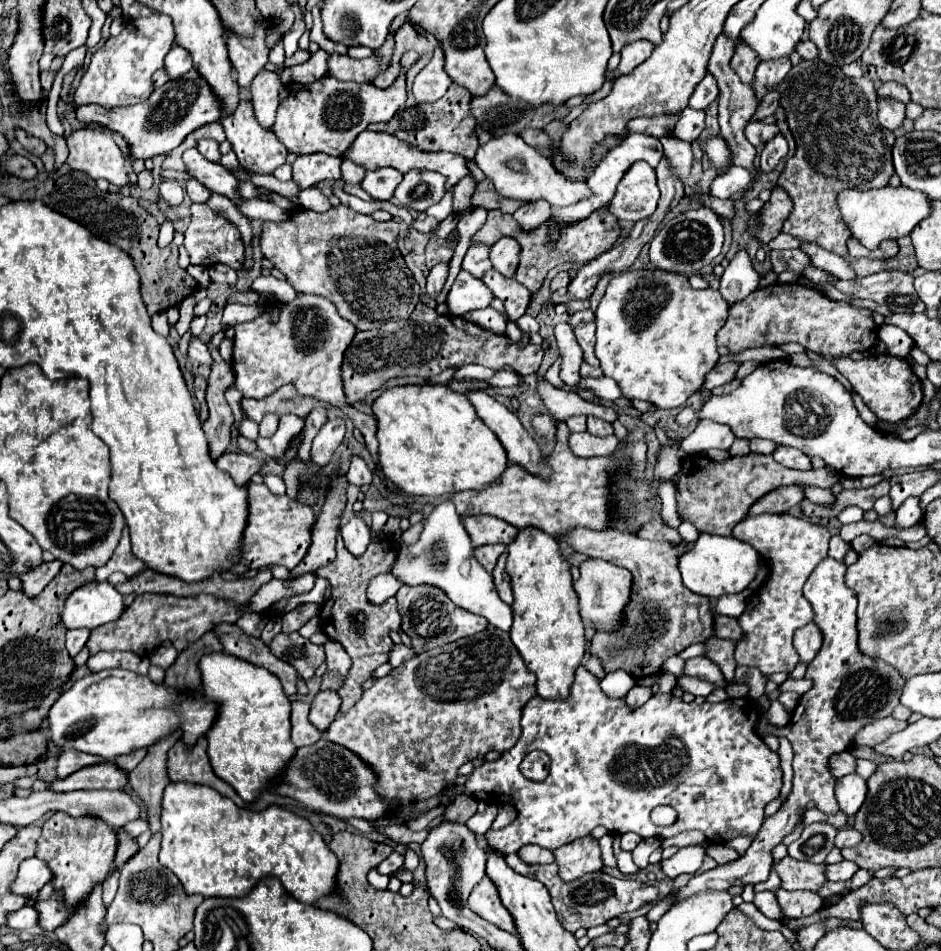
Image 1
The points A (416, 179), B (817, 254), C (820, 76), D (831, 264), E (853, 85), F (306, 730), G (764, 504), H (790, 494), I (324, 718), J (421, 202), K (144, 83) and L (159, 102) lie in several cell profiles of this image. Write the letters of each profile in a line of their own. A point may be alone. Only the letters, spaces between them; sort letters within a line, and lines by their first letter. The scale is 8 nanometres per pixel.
A J
B D
C E
F
G H
I
K
L

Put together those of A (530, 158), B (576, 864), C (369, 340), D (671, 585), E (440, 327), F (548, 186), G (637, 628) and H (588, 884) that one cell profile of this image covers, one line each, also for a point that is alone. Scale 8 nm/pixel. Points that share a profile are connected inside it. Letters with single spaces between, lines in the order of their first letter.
A F
B
C E
D G
H

